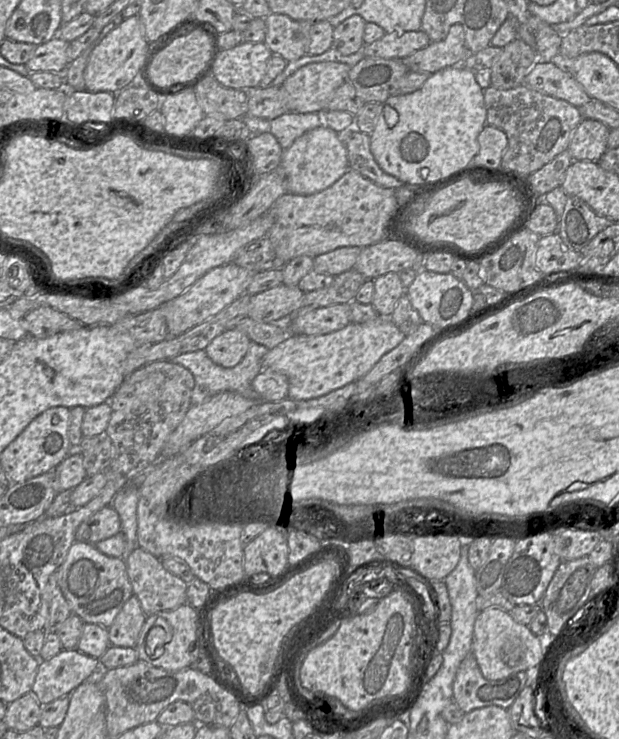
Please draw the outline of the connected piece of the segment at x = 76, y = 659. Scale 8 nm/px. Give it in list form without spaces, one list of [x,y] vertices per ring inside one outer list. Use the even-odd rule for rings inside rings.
[[[62,649],[57,655],[40,660],[31,693],[41,705],[69,695],[82,682],[100,672],[101,661],[78,649]]]

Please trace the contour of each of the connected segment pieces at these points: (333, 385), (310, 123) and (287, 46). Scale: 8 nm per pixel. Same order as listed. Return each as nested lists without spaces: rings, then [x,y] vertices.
[[[381,316],[364,323],[349,323],[340,330],[324,335],[289,334],[286,340],[268,350],[262,359],[262,369],[269,368],[286,375],[289,379],[287,398],[318,398],[363,377],[405,336],[390,317]]]
[[[287,112],[270,121],[270,132],[280,146],[287,149],[298,137],[307,131],[323,125],[323,112]]]
[[[273,13],[265,20],[267,33],[264,43],[273,54],[280,55],[287,62],[308,55],[313,23]]]

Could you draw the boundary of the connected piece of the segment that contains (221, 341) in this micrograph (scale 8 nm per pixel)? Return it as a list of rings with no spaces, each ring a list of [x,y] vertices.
[[[231,328],[216,336],[205,348],[210,359],[223,367],[236,366],[246,355],[251,339],[240,329]]]

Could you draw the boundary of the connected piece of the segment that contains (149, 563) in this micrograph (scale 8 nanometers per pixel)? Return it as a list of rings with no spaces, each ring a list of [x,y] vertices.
[[[138,547],[127,558],[126,567],[133,593],[140,601],[146,616],[151,616],[157,612],[174,610],[188,603],[188,584],[166,570],[160,558]]]

